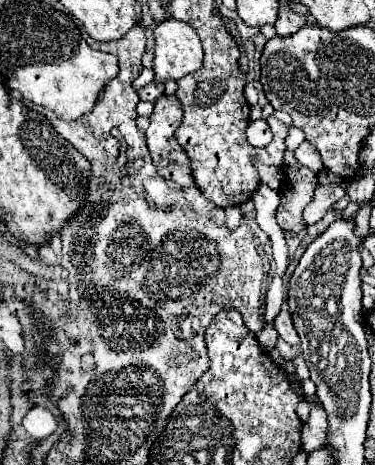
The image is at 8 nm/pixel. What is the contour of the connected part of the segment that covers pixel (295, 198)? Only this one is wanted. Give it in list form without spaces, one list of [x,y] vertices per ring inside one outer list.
[[[286,151],[284,165],[298,167],[298,175],[290,175],[290,187],[282,187],[282,207],[276,213],[276,219],[284,231],[298,233],[304,225],[302,211],[312,201],[318,179],[310,169],[296,163],[292,151]]]

